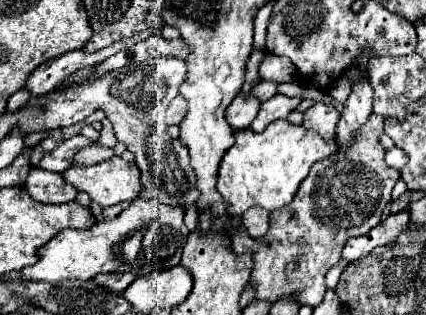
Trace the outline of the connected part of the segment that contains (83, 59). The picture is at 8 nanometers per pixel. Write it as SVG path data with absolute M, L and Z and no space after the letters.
M161 25L159 29L149 29L149 31L143 31L143 33L137 33L135 37L129 37L127 41L119 41L115 45L109 45L109 47L103 47L95 53L85 53L85 51L69 51L69 53L63 53L61 57L57 59L49 59L47 63L39 65L31 75L29 75L29 81L27 81L27 91L31 91L33 97L37 95L45 95L49 91L53 91L67 75L83 69L83 67L91 67L91 65L99 65L103 63L107 57L115 55L117 51L123 51L143 39L147 39L149 35L155 35L161 31Z

